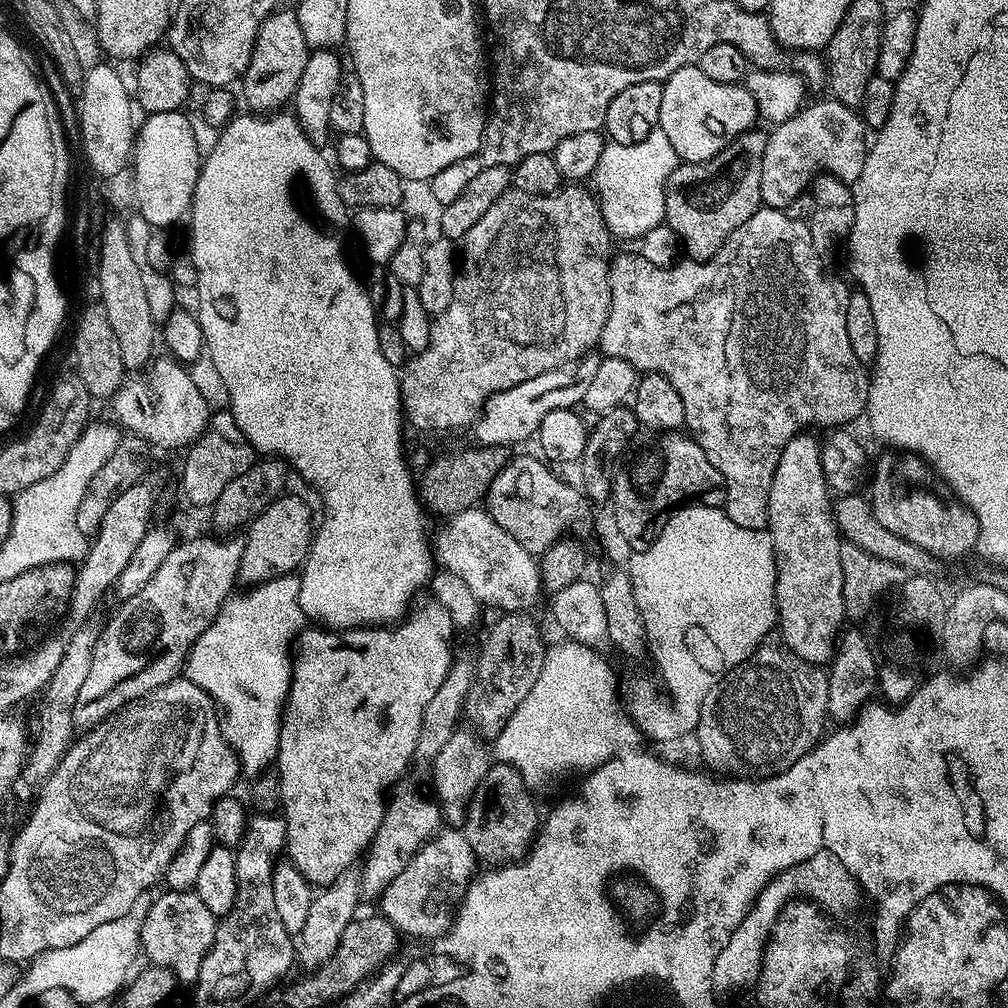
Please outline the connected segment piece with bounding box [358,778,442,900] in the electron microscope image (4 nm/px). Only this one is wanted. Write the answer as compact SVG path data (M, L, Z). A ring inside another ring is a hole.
M401 778L396 781L391 789L390 795L387 797L384 805L384 817L378 826L378 830L374 834L371 844L366 849L366 857L363 859L362 865L364 869L358 872L360 877L360 893L363 899L377 899L384 892L386 886L390 882L394 882L394 878L398 874L402 874L404 867L410 862L410 858L426 841L435 836L442 824L442 813L431 795L423 796L420 788L414 781L409 778Z

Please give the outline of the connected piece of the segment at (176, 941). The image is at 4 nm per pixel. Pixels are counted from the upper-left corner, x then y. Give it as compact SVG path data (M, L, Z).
M164 890L164 893L153 899L144 916L144 925L140 931L140 946L143 955L148 955L147 963L165 968L176 977L177 981L184 980L189 986L195 985L200 973L202 958L210 950L214 942L218 918L210 910L206 910L206 902L198 898L194 890L174 892Z

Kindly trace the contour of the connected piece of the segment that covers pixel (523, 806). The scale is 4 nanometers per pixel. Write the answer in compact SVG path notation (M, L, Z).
M496 762L486 770L464 809L462 825L466 842L470 842L477 861L489 860L489 865L503 866L528 855L542 823L541 813L536 813L536 804L528 791L523 774L514 766Z

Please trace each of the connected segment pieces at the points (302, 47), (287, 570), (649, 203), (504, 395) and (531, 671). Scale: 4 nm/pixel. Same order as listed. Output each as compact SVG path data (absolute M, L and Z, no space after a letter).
M277 9L264 19L250 62L240 79L244 98L251 107L249 109L256 114L270 114L285 107L294 97L310 54L311 49L305 42L305 35L293 9Z
M288 495L277 496L256 515L251 524L247 525L248 536L243 537L244 549L239 574L239 579L245 580L245 585L255 586L263 584L266 580L295 573L308 559L308 550L312 547L314 535L312 512L308 509L306 501Z
M659 130L646 134L642 142L633 144L605 143L602 158L594 173L596 188L594 195L600 206L604 225L613 237L625 236L635 241L644 236L646 230L665 223L664 191L670 174L675 170L678 157L670 138Z
M596 354L581 356L574 365L574 371L580 381L572 381L571 367L555 368L538 374L538 378L530 378L510 390L495 392L489 400L484 401L482 415L475 421L477 445L486 448L513 446L520 444L537 435L540 431L542 418L550 414L550 410L563 408L575 409L581 403L583 394L586 393L587 384L597 373L601 357Z
M509 612L500 618L478 647L476 677L462 709L463 715L468 715L467 723L485 738L495 738L504 729L504 723L510 714L514 714L522 698L530 694L534 682L538 682L546 651L540 628L528 614Z

